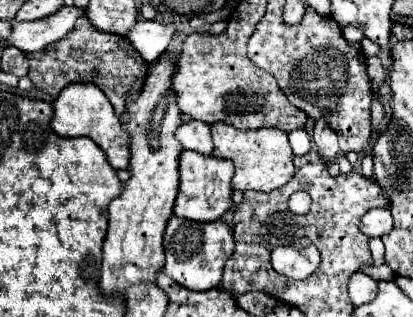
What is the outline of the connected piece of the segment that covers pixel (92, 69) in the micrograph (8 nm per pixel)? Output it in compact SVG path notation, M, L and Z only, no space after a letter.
M88 18L78 20L78 28L70 32L70 36L38 50L26 54L28 58L28 78L32 84L50 94L58 96L60 90L72 82L92 82L98 84L98 88L108 96L108 100L114 106L116 116L122 116L126 110L126 100L136 98L140 94L140 88L148 76L148 64L138 56L134 46L126 36L110 34L94 28Z

